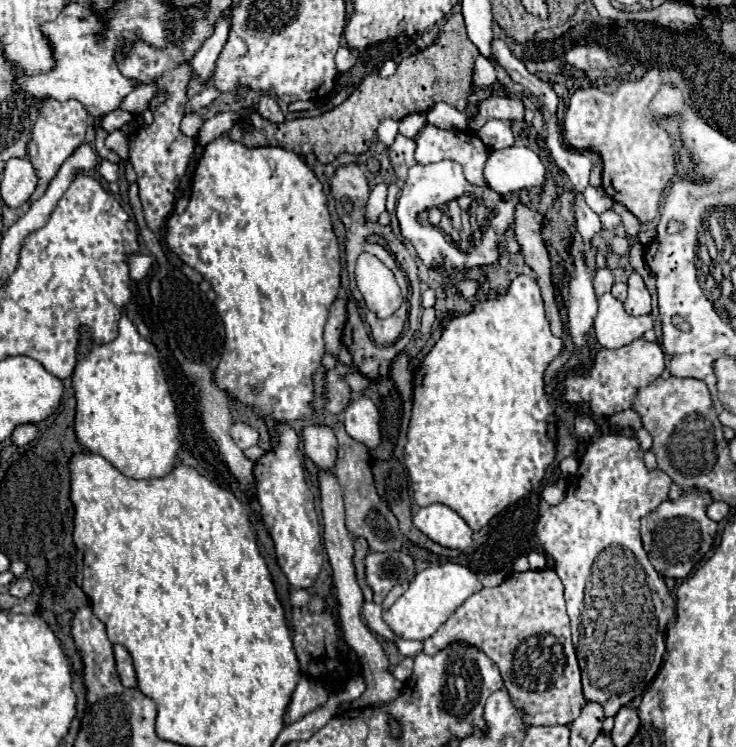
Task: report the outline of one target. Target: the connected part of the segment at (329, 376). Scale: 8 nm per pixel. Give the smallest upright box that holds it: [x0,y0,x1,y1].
[326,363,358,413]

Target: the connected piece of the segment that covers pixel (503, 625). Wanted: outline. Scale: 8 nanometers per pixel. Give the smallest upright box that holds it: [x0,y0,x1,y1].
[424,569,586,725]

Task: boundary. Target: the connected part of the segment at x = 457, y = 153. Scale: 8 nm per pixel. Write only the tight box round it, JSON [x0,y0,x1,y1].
[416,123,490,187]

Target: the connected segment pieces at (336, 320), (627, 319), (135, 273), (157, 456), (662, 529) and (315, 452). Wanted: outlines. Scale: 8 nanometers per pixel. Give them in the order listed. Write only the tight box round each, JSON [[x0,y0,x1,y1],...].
[[324,299,346,357],[594,293,652,347],[128,255,152,283],[72,317,180,479],[640,487,718,579],[302,427,336,471]]

